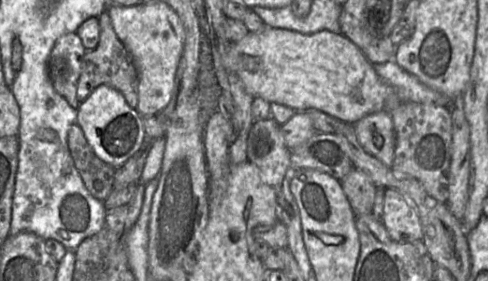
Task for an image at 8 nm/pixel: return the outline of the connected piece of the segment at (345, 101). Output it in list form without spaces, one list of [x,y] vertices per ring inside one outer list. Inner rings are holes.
[[[266,27],[259,32],[249,32],[240,41],[230,43],[228,51],[223,55],[223,64],[240,78],[251,96],[288,106],[296,112],[316,109],[340,121],[355,124],[367,115],[383,110],[391,111],[400,104],[394,88],[378,76],[373,64],[360,49],[342,33],[329,30],[303,34]]]

